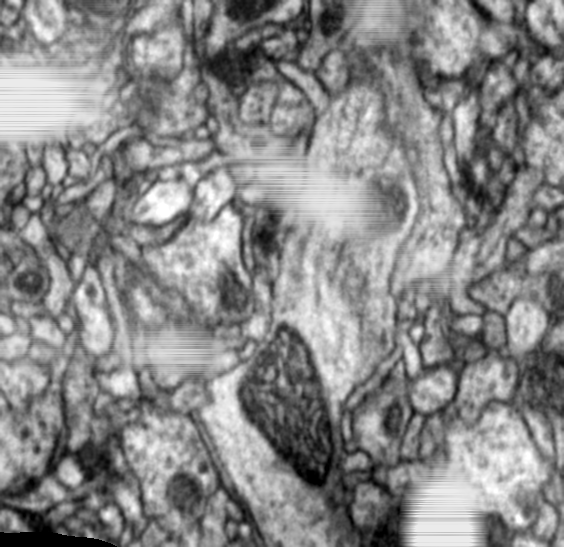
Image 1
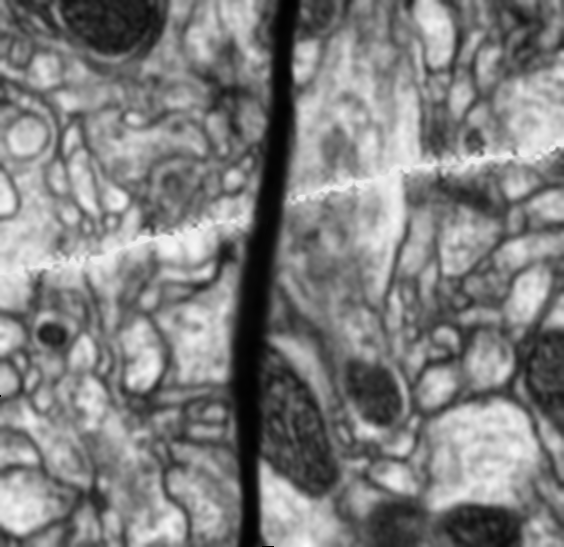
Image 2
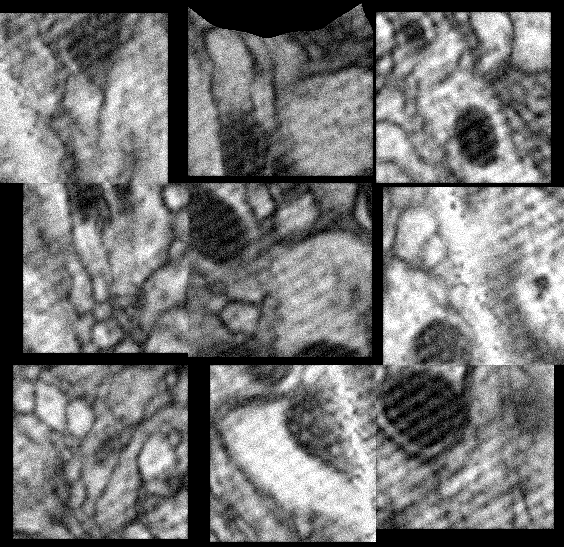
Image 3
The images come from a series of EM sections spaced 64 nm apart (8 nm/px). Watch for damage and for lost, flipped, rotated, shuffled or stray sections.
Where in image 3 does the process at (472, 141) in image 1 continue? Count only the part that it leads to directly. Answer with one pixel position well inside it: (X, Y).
(262, 92)

